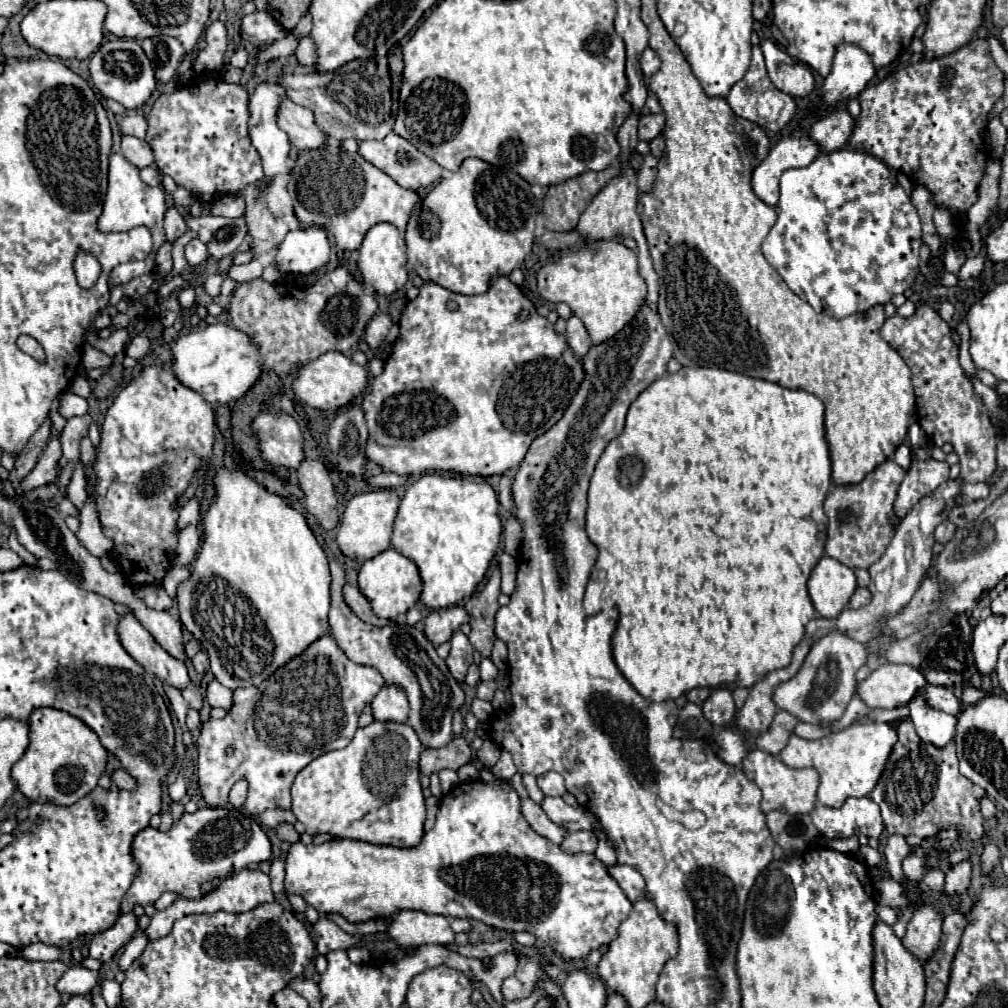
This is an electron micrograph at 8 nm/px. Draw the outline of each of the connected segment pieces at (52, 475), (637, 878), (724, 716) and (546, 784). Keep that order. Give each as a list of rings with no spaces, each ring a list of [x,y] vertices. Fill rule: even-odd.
[[[52,436],[46,450],[42,452],[36,468],[16,486],[16,494],[24,494],[28,490],[34,490],[38,486],[50,484],[56,480],[58,474],[58,460],[62,458],[62,444],[58,436]]]
[[[618,864],[618,866],[608,868],[608,872],[620,884],[620,888],[624,890],[624,894],[628,896],[630,902],[646,898],[646,882],[644,882],[644,876],[636,868]]]
[[[726,688],[712,690],[708,700],[702,704],[702,712],[704,712],[704,718],[718,728],[724,728],[724,726],[732,724],[732,720],[736,716],[732,692],[726,690]]]
[[[546,772],[538,776],[538,788],[546,796],[562,796],[566,792],[564,788],[564,778],[558,772]]]

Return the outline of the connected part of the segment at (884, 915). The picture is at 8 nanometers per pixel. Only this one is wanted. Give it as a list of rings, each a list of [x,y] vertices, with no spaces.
[[[881,903],[877,904],[877,913],[879,918],[888,925],[893,925],[899,920],[899,917],[894,909]]]

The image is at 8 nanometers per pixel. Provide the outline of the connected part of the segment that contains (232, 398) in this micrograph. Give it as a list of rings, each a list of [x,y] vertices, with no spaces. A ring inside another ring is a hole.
[[[212,324],[202,330],[184,334],[172,344],[172,372],[174,376],[194,392],[202,394],[210,404],[230,404],[242,398],[258,380],[262,364],[256,348],[244,332],[228,324]]]

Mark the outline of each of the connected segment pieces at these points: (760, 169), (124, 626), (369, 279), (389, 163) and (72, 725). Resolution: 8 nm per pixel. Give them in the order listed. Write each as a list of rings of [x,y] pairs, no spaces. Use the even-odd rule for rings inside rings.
[[[786,136],[770,148],[768,156],[752,170],[754,194],[768,206],[778,204],[778,182],[784,170],[804,168],[818,156],[818,146],[806,136]]]
[[[124,614],[120,620],[120,642],[126,652],[158,680],[178,690],[184,690],[190,684],[186,664],[172,658],[132,614]]]
[[[376,224],[366,232],[364,242],[360,246],[358,270],[362,272],[364,284],[372,286],[378,294],[388,296],[388,294],[400,290],[406,284],[406,280],[408,280],[406,252],[402,248],[402,240],[400,240],[400,234],[398,234],[396,226],[392,226],[392,224]]]
[[[390,132],[384,140],[364,140],[358,146],[358,152],[372,162],[376,168],[380,168],[382,172],[386,172],[394,182],[398,182],[402,188],[408,190],[418,190],[418,188],[426,188],[434,182],[438,182],[442,178],[442,166],[436,164],[432,158],[424,156],[416,146],[412,146],[408,140],[400,138],[398,134]]]
[[[36,708],[28,718],[28,730],[30,744],[12,766],[12,780],[28,800],[72,806],[96,788],[98,778],[106,770],[108,752],[82,720],[56,708]],[[80,754],[84,758],[80,758]]]

